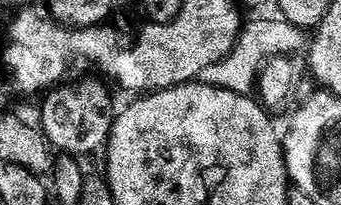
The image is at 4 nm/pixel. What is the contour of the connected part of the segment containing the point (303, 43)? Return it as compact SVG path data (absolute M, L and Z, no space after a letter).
M285 20L279 22L263 22L260 26L248 25L239 35L235 47L217 64L213 64L204 72L202 81L209 86L218 86L221 90L228 90L234 94L250 95L256 89L260 73L271 59L295 55L308 49L308 33L289 25Z

